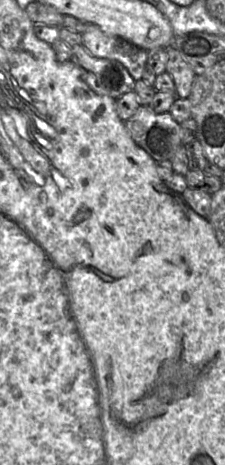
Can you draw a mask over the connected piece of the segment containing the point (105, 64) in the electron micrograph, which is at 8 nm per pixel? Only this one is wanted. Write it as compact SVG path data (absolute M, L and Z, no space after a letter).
M74 45L71 50L69 61L78 67L81 78L95 93L117 99L133 90L135 80L120 62L97 58L83 45Z

